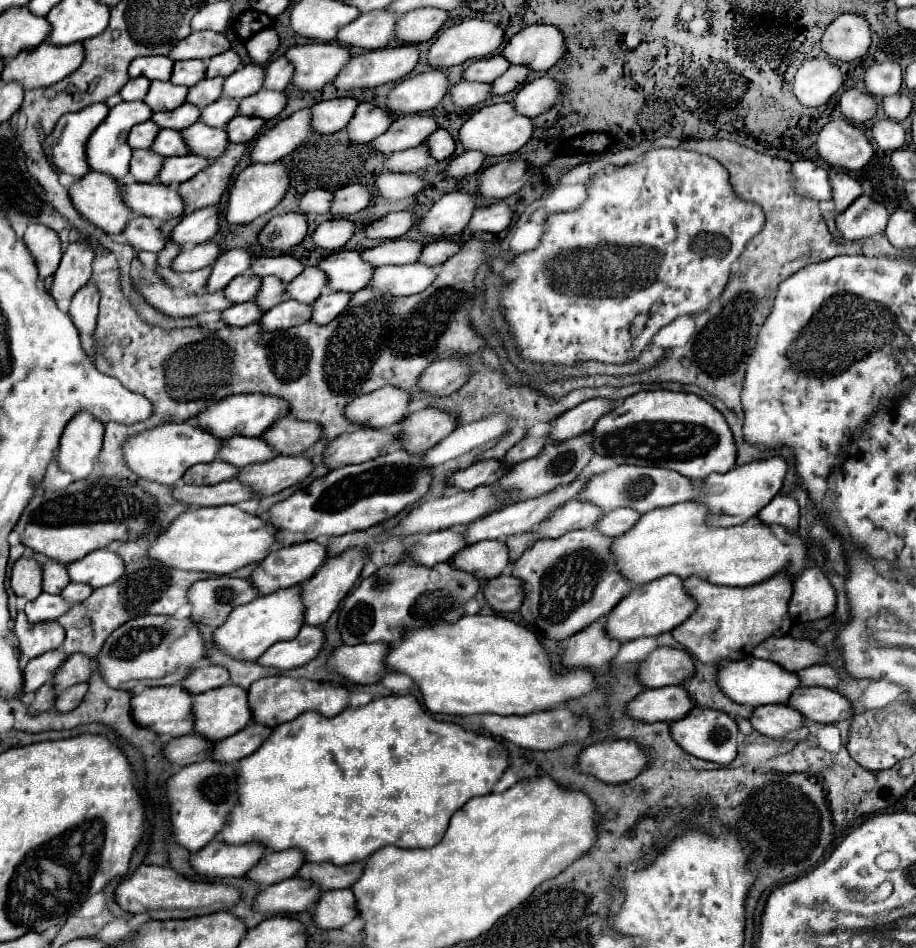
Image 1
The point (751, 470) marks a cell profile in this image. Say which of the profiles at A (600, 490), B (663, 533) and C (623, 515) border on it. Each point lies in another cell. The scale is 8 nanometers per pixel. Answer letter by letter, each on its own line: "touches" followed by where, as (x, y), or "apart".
A: touches (701, 489)
B: touches (722, 525)
C: apart

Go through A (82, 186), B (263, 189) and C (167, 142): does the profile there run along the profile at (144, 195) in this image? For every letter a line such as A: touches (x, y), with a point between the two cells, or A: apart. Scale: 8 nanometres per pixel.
A: touches (125, 202)
B: apart
C: apart

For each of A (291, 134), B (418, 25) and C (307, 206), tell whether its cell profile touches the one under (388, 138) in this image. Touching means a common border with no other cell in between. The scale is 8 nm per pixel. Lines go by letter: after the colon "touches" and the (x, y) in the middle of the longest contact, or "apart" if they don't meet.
A: apart
B: apart
C: apart

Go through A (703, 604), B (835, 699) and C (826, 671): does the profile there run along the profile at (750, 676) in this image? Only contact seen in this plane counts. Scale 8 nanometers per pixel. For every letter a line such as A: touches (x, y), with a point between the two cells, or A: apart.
A: touches (735, 660)
B: touches (792, 693)
C: touches (799, 678)

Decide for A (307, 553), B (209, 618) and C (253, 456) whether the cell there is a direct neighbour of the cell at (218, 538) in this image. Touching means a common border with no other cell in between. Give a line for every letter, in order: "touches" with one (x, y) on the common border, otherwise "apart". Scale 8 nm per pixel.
A: touches (265, 556)
B: touches (221, 575)
C: apart

